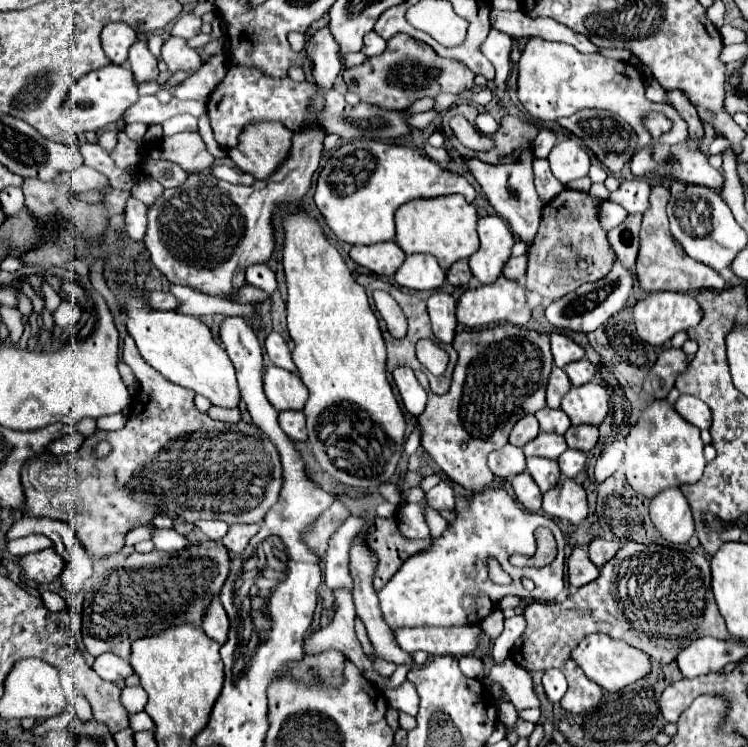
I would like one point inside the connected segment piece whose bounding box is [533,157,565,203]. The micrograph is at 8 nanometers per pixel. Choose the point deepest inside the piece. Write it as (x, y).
(547, 186)

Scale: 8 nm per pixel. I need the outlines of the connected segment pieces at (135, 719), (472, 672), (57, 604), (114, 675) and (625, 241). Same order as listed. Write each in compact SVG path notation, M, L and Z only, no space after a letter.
M143 711L143 713L131 715L131 729L133 729L133 731L143 731L143 729L155 731L155 723L153 723L153 721L149 719L149 715Z
M465 655L459 659L459 667L467 677L475 677L481 679L483 677L483 661L475 655Z
M38 587L36 589L40 593L43 603L47 609L53 612L65 610L65 601L59 595L50 591L40 590Z
M103 653L95 659L93 669L97 671L99 677L111 681L111 683L121 683L125 681L129 675L133 675L135 671L129 667L129 661L123 661L121 657L113 655L113 653Z
M629 214L622 224L609 233L609 243L627 269L635 267L635 259L637 259L639 250L641 222L642 214Z

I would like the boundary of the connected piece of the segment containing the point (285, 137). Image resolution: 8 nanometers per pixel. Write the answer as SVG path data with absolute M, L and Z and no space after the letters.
M253 123L241 133L239 145L229 149L227 155L233 159L233 163L241 171L251 173L255 179L269 179L269 175L273 175L281 167L281 163L285 163L285 159L289 159L291 137L293 137L293 133L287 127L283 127L281 123Z

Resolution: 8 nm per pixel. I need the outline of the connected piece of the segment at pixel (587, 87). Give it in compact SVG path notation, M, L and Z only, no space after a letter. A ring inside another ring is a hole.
M539 37L527 41L521 59L519 59L519 79L517 79L517 99L521 105L541 121L557 121L561 117L573 115L579 109L605 109L621 115L639 137L637 149L659 143L681 143L687 139L687 123L679 117L679 113L667 103L651 103L645 97L645 79L633 81L625 73L619 71L619 63L615 59L601 57L599 53L585 55L567 43L551 43ZM647 113L663 113L673 127L659 139L653 139L643 125Z

